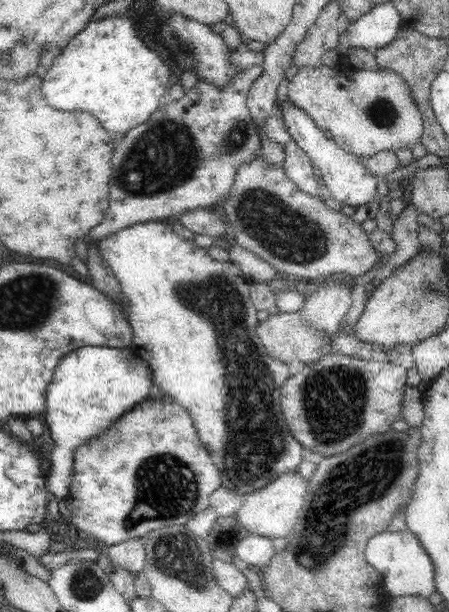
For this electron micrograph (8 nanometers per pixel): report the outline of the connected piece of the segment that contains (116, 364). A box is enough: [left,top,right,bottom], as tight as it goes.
[45,347,152,500]

